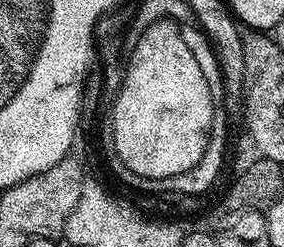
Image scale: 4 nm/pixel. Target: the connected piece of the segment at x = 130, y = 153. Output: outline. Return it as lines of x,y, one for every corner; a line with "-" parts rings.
163,20
158,24
148,26
141,34
141,38
138,39
136,49
129,53
128,60
131,61
127,64
123,85
120,86
119,93
115,96
115,105
112,106
111,113
109,113
109,119
113,126
113,142
116,144
116,154
120,156
120,165
131,176
144,176
145,178
169,178
173,174
185,174
185,170
197,166
201,154
205,154
207,139
211,137
213,131
217,106
209,94
209,82
205,82
205,74
201,74
197,70
197,62
189,54
189,46
185,46
185,38
181,38
180,25
172,20

